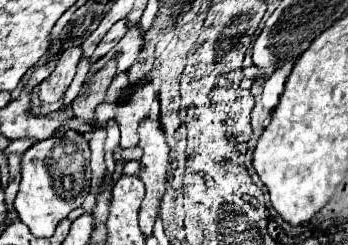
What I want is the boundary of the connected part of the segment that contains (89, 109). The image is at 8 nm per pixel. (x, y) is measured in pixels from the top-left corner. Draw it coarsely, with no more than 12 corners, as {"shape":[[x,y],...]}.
{"shape":[[109,60],[73,100],[79,120],[95,126],[95,108],[117,74]]}

